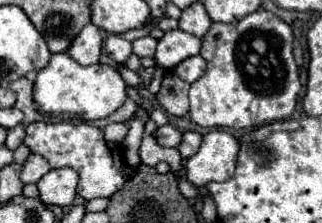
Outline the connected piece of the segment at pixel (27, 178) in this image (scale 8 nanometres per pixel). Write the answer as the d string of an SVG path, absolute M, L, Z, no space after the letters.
M29 154L29 158L23 164L23 172L21 172L21 182L23 184L31 184L37 182L41 176L45 176L49 172L49 164L43 156L39 154Z

